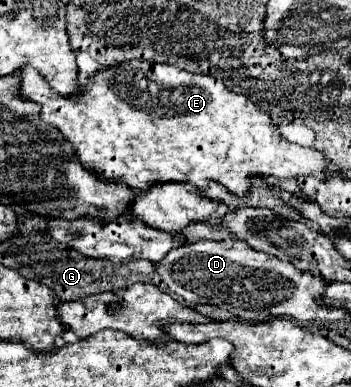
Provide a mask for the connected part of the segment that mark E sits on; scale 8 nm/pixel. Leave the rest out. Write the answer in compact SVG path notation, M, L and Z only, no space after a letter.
M125 60L97 70L87 78L85 86L71 96L59 96L35 68L21 68L19 96L31 102L39 102L39 118L45 124L53 124L63 138L75 148L75 154L83 168L99 174L107 182L127 184L137 190L145 190L155 182L189 182L197 188L205 188L215 180L229 192L245 196L249 192L249 178L275 176L291 178L301 174L313 174L325 178L325 158L315 148L303 148L287 142L275 128L269 114L259 110L247 96L229 90L221 80L207 74L191 74L169 64L155 64L143 60Z

